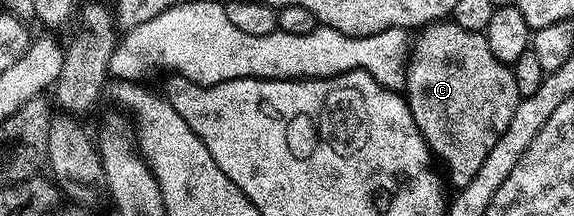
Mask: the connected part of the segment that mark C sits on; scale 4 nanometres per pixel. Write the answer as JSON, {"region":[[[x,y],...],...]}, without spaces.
{"region":[[[452,19],[432,21],[414,34],[403,89],[413,123],[417,123],[432,158],[443,161],[455,187],[477,175],[521,100],[511,65],[493,55],[486,32],[467,31]]]}

